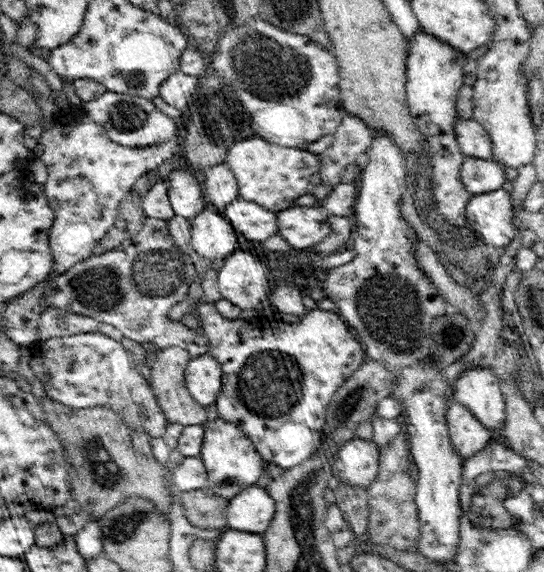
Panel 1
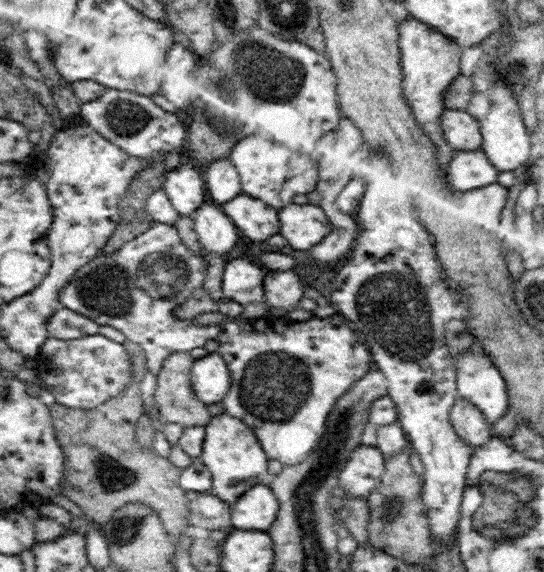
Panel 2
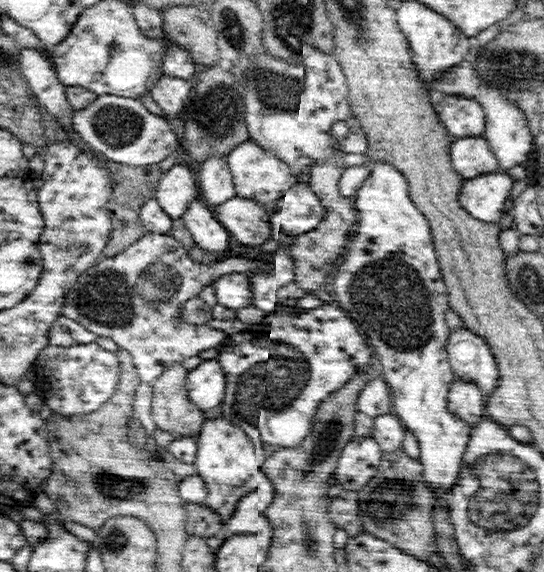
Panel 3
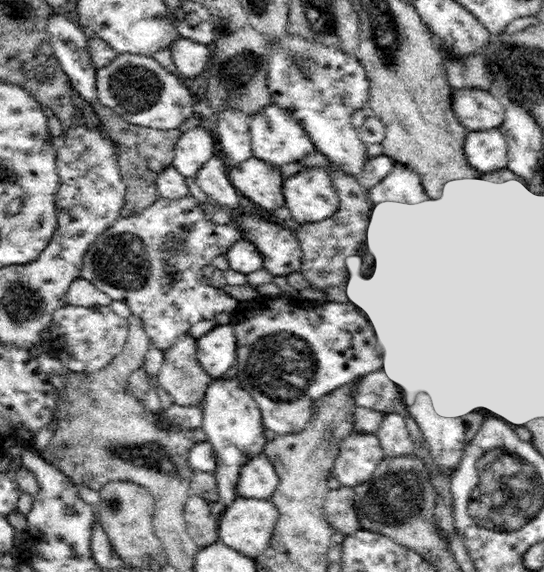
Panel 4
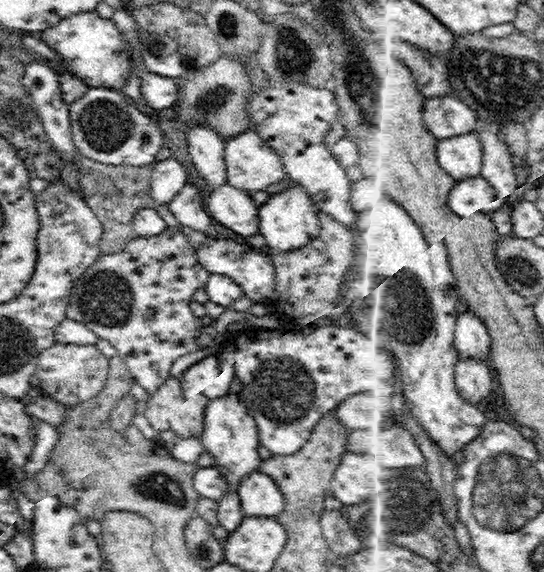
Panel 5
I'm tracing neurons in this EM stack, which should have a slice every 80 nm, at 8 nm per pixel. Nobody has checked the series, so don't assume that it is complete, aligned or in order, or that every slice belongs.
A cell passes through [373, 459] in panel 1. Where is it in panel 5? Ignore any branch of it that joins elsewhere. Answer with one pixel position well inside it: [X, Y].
[358, 476]

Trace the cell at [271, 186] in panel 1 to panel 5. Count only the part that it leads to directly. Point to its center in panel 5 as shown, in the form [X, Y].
[250, 165]

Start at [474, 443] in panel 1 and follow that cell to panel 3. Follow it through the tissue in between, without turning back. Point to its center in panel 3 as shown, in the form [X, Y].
[466, 401]

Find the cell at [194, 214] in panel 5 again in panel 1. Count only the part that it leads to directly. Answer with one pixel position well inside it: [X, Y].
[212, 236]

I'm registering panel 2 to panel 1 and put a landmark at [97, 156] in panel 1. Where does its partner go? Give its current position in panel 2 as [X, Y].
[102, 158]

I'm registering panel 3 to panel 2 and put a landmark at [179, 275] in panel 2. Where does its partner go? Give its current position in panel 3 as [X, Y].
[173, 283]

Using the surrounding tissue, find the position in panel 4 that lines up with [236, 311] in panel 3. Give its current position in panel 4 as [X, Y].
[249, 279]

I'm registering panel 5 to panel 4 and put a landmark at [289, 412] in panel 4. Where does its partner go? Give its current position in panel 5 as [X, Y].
[290, 433]

